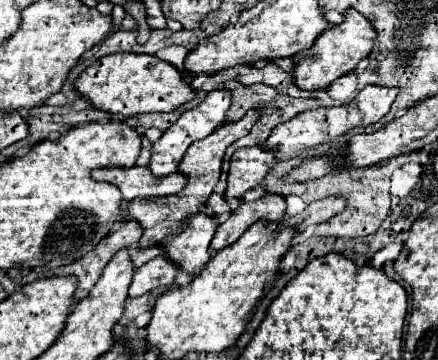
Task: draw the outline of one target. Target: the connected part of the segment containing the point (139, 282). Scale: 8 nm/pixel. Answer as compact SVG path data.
M164 256L152 258L142 268L138 268L138 272L134 274L130 290L128 290L130 298L142 296L142 294L146 294L158 286L164 286L164 284L172 286L176 272L178 272L178 268L168 258L164 258Z

